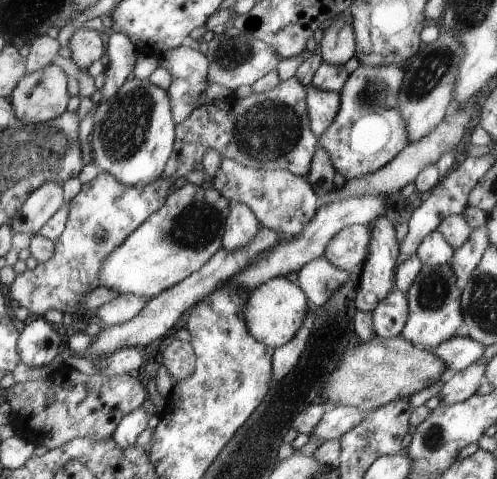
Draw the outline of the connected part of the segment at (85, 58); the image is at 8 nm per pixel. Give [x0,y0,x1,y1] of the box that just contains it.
[67,27,104,68]

